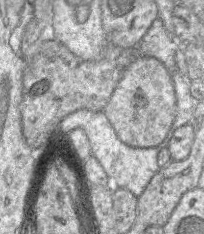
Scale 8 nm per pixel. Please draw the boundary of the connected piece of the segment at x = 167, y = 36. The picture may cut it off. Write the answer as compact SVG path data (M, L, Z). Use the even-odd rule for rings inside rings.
M157 18L137 44L137 48L143 56L154 57L161 61L172 74L181 73L176 62L176 52L183 44L185 43Z

